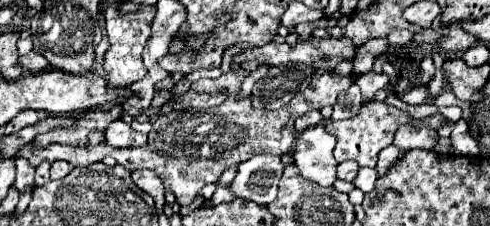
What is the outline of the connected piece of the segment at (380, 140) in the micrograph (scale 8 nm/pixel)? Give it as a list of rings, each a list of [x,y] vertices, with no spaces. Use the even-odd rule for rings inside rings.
[[[368,101],[362,105],[360,113],[356,117],[350,117],[346,121],[326,121],[326,127],[328,131],[336,137],[336,149],[334,149],[334,157],[338,163],[346,161],[346,159],[352,159],[356,161],[360,167],[374,167],[376,165],[376,157],[380,153],[380,149],[388,147],[392,141],[394,141],[394,133],[400,125],[404,123],[414,123],[416,127],[432,127],[432,129],[438,129],[442,123],[446,121],[444,115],[436,113],[432,117],[426,117],[422,121],[416,121],[412,119],[408,113],[392,107],[392,105],[386,105],[382,101]]]

